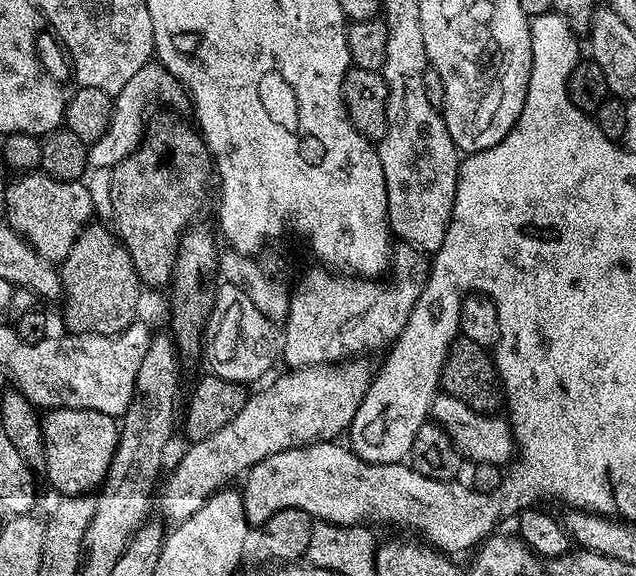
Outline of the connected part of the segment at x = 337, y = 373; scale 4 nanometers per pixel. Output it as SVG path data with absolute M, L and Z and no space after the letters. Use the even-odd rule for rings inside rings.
M350 358L335 364L316 364L310 368L295 368L286 371L286 376L279 377L274 384L267 385L262 392L257 392L254 396L252 393L246 399L243 410L239 410L239 414L235 414L235 418L231 418L227 426L215 430L215 434L207 438L192 441L188 445L190 448L182 454L181 461L174 466L169 481L167 481L167 476L159 492L161 512L170 520L168 523L176 526L187 518L191 518L191 514L195 514L195 510L199 510L199 506L203 506L203 502L207 502L209 496L221 491L233 482L237 475L240 477L247 473L254 464L267 458L268 455L275 454L277 451L285 451L288 448L314 444L317 441L336 441L339 437L337 435L340 432L342 435L355 418L355 410L359 410L369 389L371 368L369 372L368 366L363 361L364 359L361 358Z

